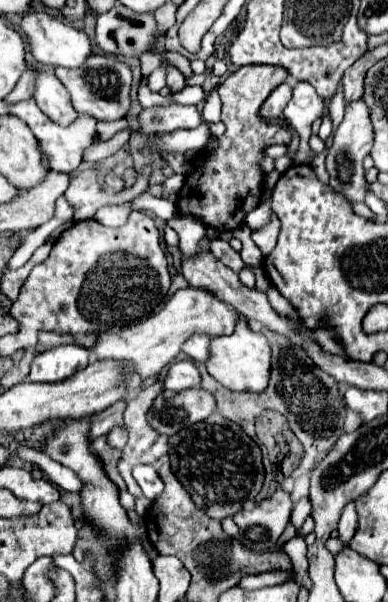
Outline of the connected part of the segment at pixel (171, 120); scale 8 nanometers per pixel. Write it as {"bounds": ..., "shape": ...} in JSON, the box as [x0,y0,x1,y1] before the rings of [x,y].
{"bounds":[139,105,203,135],"shape":[[[173,105],[173,107],[159,107],[159,109],[149,109],[149,111],[141,111],[139,113],[139,123],[141,129],[145,131],[143,135],[153,135],[159,131],[175,131],[175,129],[195,129],[203,123],[201,113],[197,111],[197,107],[181,107],[181,105]]]}

